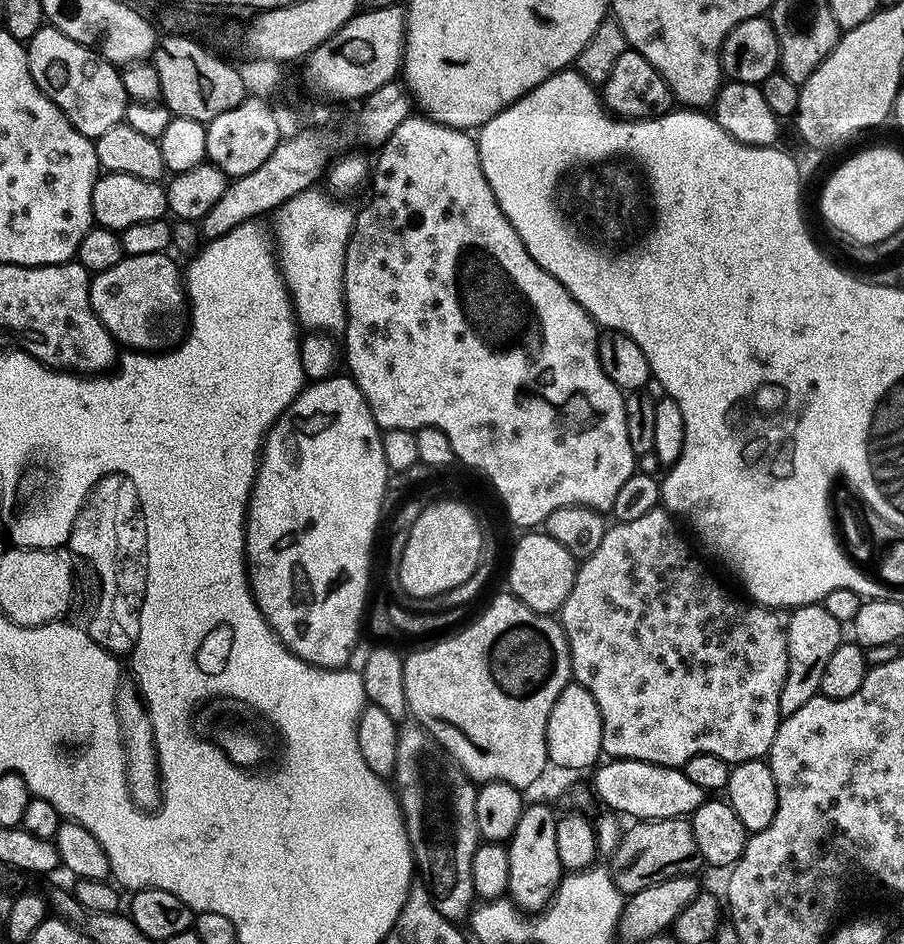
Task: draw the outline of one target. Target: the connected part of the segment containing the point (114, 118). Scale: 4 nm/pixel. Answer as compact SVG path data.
M40 28L38 34L27 41L26 47L34 82L82 134L95 138L124 120L130 101L117 65L103 60L91 48L82 46L82 42L74 42L72 35L64 28Z

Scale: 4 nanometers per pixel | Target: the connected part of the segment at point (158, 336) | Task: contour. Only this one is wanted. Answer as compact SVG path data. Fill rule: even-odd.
M163 252L125 256L118 262L118 266L110 266L110 270L102 270L91 277L90 302L94 314L98 314L112 339L125 349L155 353L167 345L164 344L167 340L179 341L185 331L186 284L182 279L182 268L179 268L170 257L171 255Z

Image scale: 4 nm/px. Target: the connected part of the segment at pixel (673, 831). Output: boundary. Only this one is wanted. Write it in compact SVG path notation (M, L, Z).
M681 818L678 820L646 820L643 822L636 822L631 825L633 828L628 833L621 835L616 841L615 848L611 849L610 856L612 856L612 864L610 863L610 879L614 882L614 886L622 894L631 894L638 890L646 890L646 886L654 886L658 882L666 882L670 878L678 878L679 876L693 875L697 870L696 867L701 867L702 861L700 858L700 851L698 850L698 842L694 842L694 830L691 823L687 819Z

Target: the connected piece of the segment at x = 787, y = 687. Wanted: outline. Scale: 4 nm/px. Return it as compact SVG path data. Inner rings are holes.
M820 602L804 604L788 616L788 669L780 695L781 717L794 714L794 710L806 706L810 698L818 695L826 662L830 662L830 654L834 654L834 650L838 650L842 643L840 632L842 625L830 614L826 614L824 605Z

